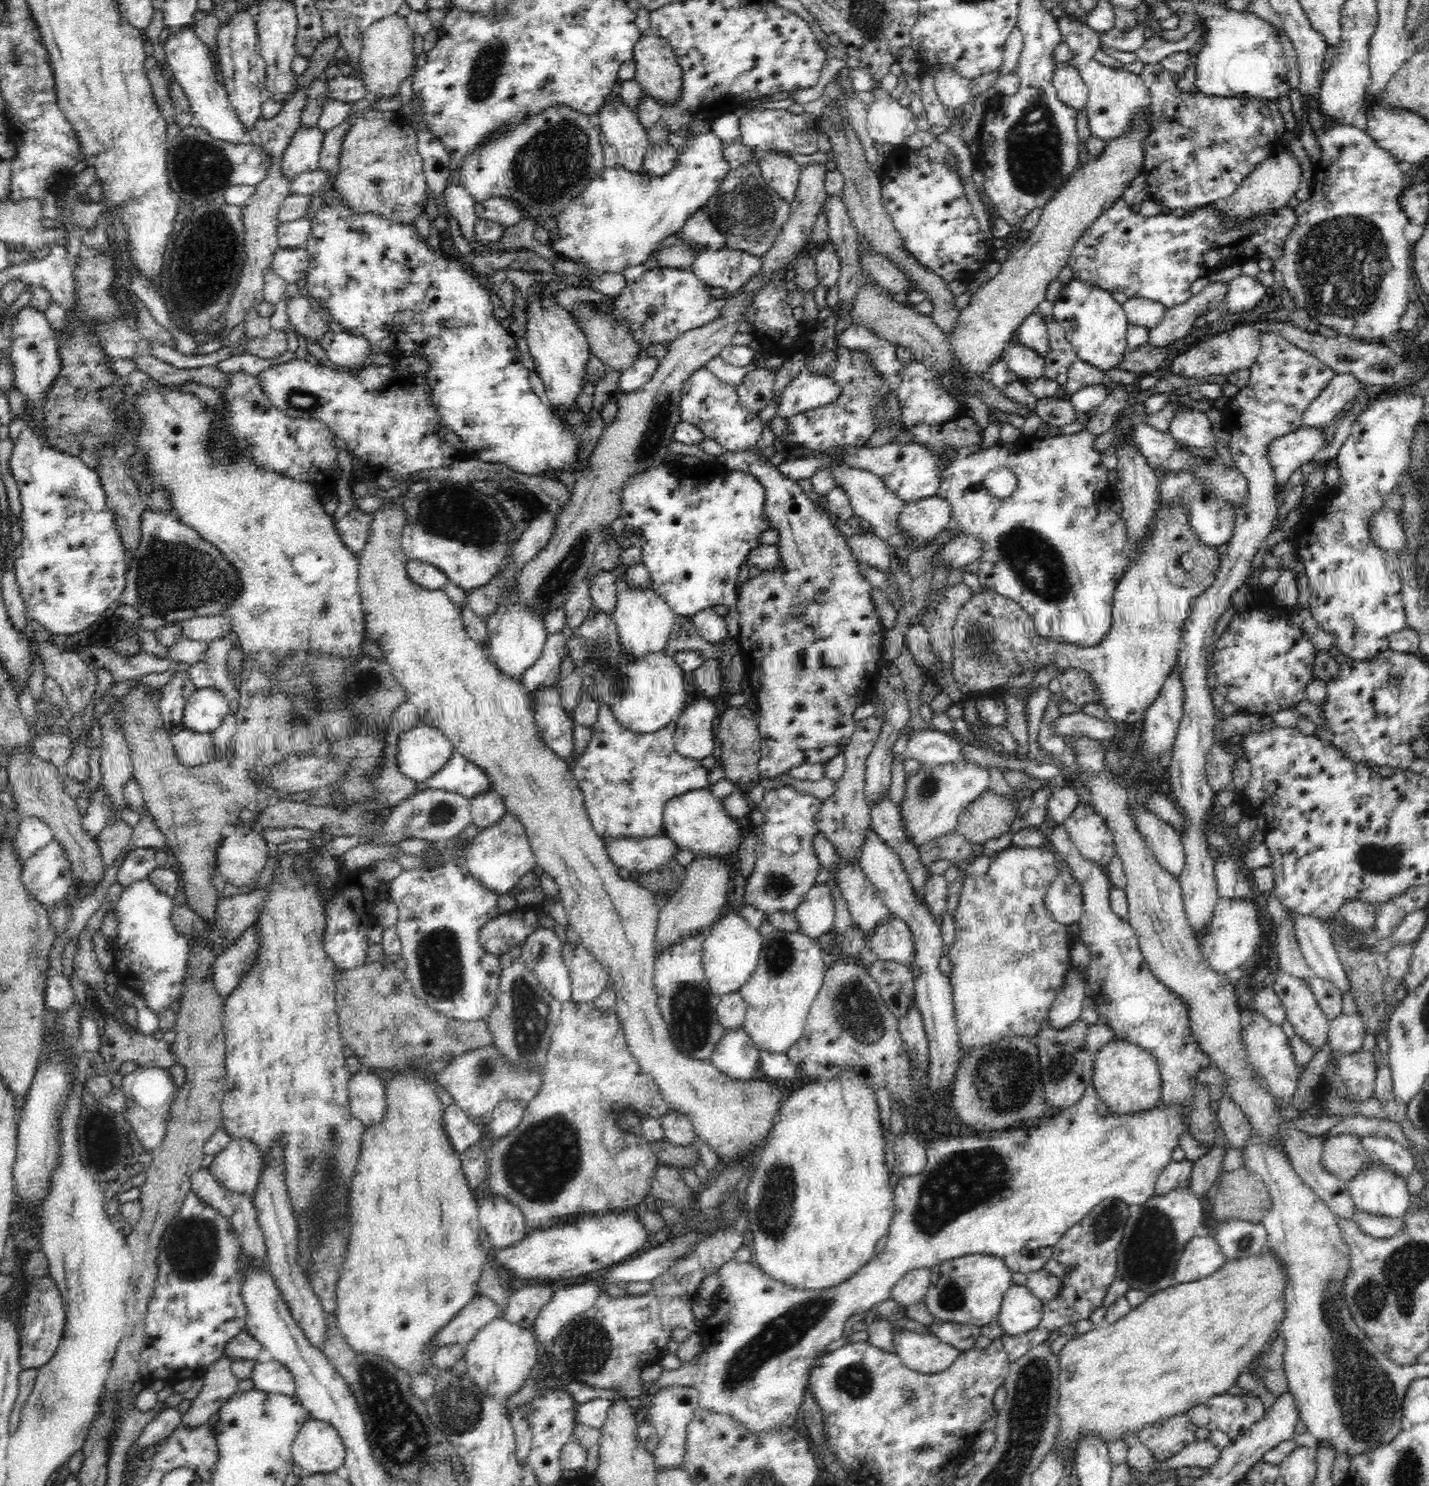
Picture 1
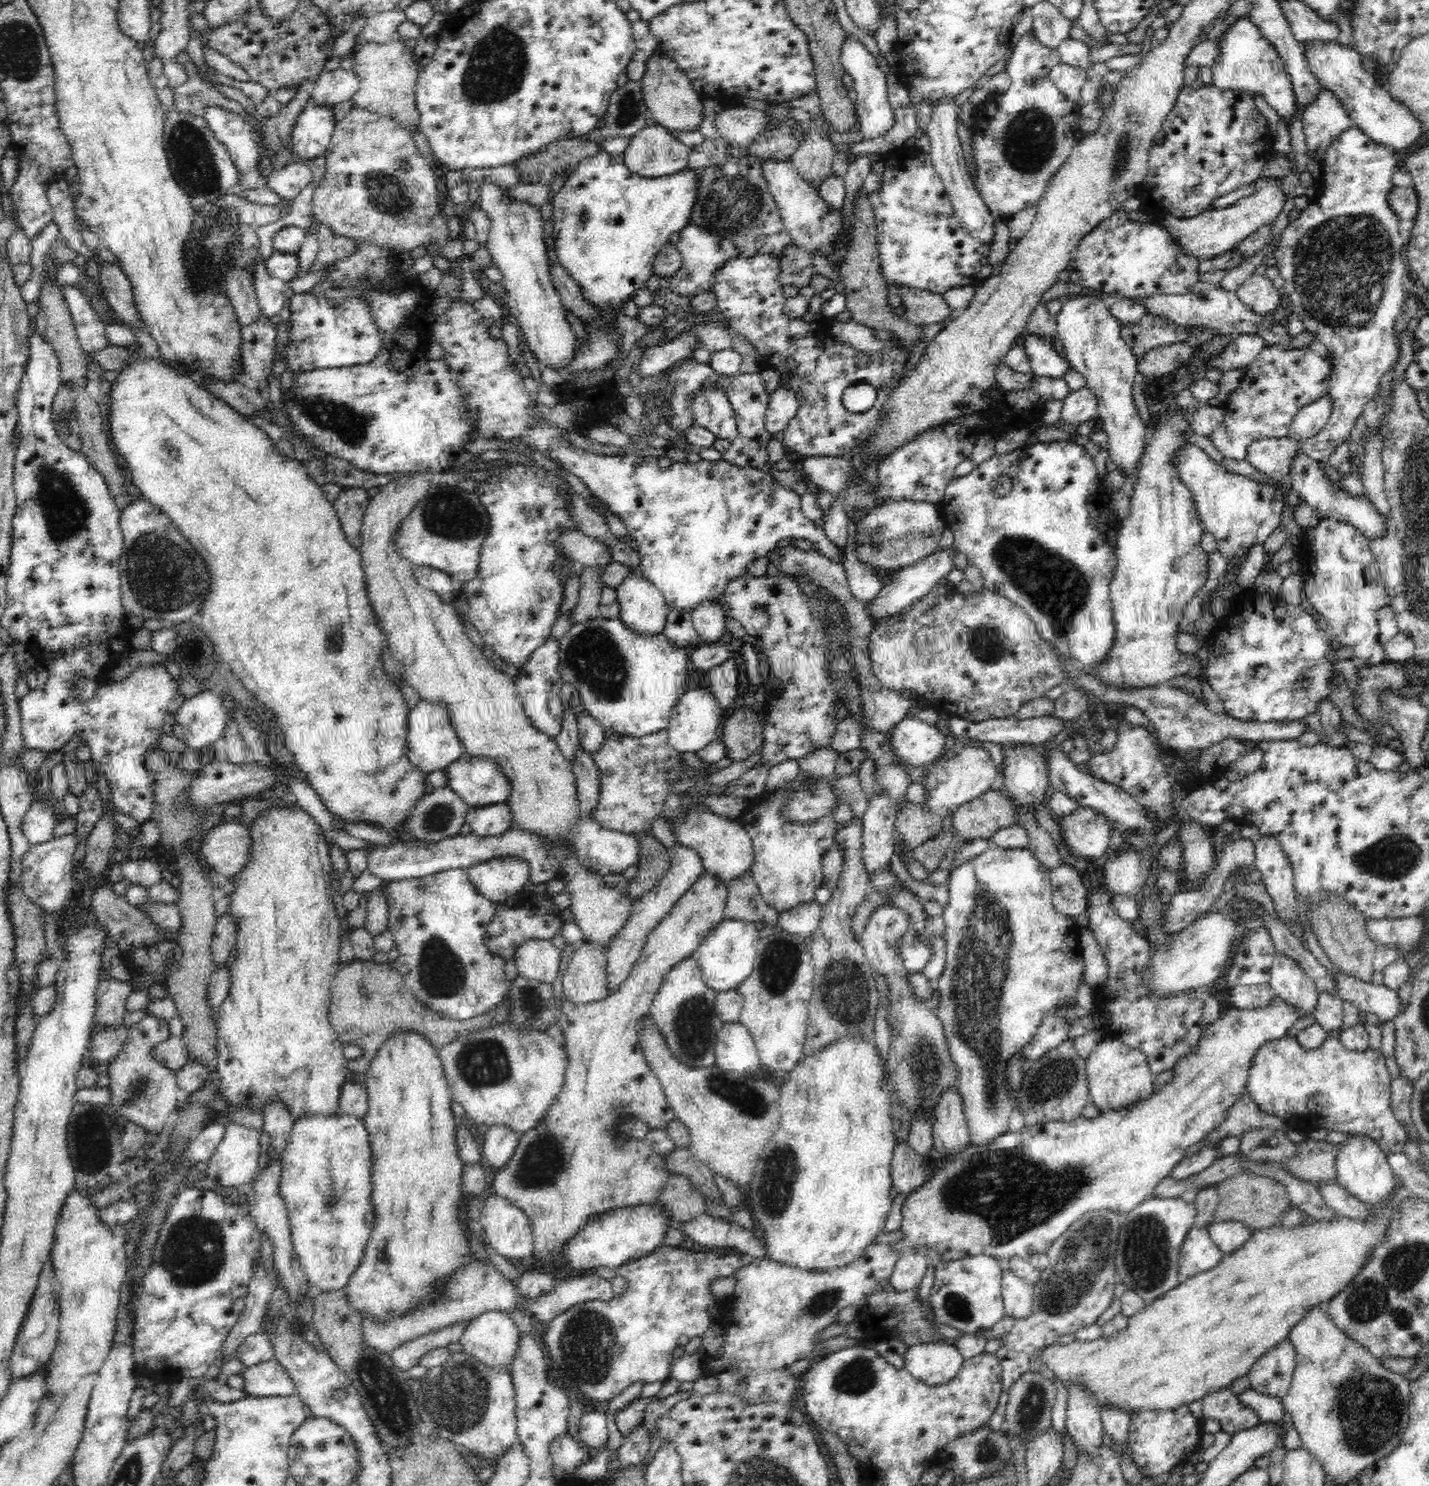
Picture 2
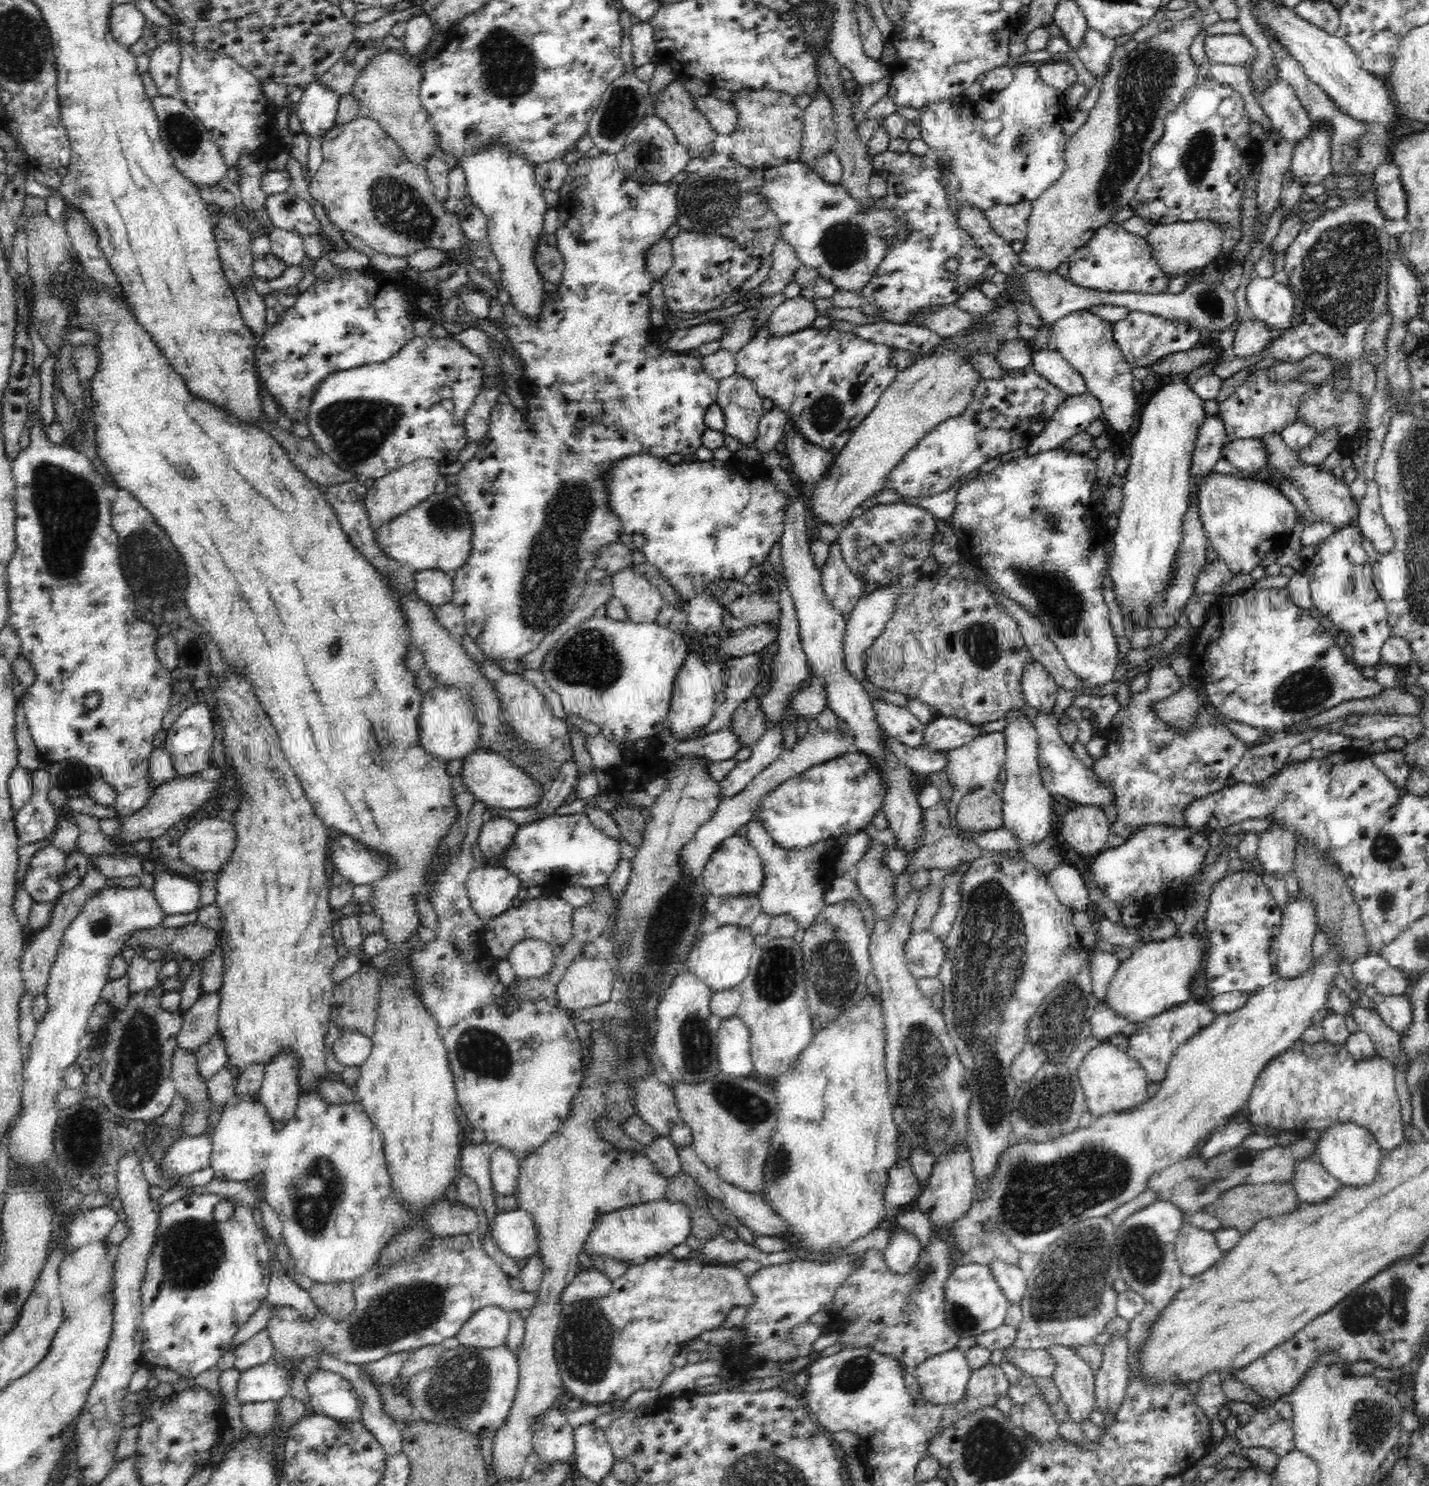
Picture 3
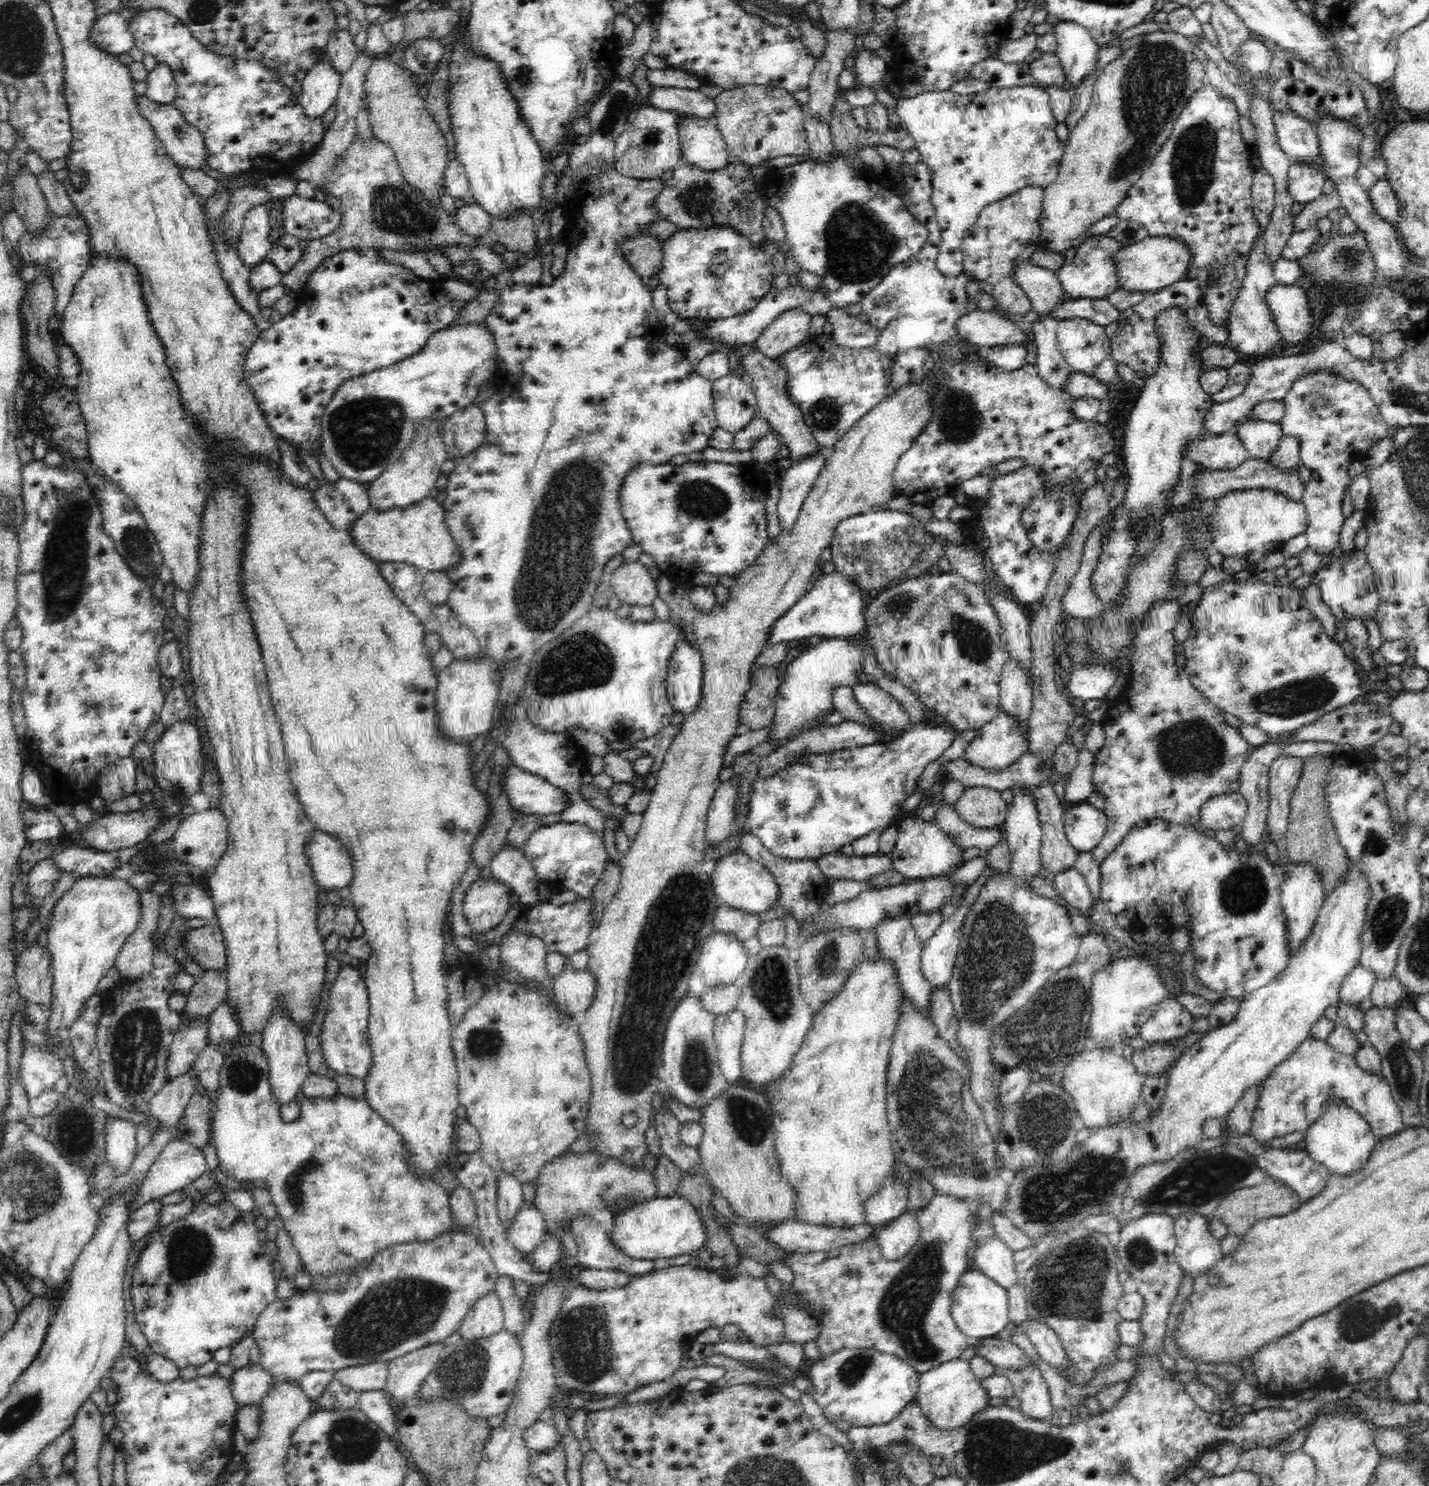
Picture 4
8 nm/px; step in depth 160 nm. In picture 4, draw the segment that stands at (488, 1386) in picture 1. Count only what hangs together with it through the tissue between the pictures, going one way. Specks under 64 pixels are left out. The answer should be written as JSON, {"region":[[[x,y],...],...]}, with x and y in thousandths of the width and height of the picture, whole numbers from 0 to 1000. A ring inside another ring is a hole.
{"region":[[[343,869],[329,880],[320,896],[326,902],[340,900],[350,896],[353,888],[349,872],[347,869]]]}

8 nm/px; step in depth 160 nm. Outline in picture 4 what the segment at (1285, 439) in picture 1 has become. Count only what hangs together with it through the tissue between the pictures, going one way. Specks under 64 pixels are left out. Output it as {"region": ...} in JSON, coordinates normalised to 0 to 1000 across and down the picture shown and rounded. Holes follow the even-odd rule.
{"region":[[[863,290],[845,293],[840,292],[827,305],[829,308],[841,313],[844,317],[864,316],[875,308],[871,298]]]}

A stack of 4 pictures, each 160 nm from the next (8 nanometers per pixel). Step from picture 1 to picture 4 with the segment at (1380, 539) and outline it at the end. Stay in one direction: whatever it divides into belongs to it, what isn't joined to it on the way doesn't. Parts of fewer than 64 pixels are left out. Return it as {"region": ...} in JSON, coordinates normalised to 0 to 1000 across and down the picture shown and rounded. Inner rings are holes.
{"region":[[[868,281],[862,289],[871,298],[876,309],[886,309],[892,306],[897,292],[894,285]]]}

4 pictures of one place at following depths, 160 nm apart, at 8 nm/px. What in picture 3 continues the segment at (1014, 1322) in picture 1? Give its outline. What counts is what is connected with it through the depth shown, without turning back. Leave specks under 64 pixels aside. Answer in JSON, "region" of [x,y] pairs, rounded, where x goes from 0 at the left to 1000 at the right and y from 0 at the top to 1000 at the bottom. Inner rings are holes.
{"region":[[[696,847],[692,851],[706,878],[714,878],[719,867],[719,860],[717,859],[715,854],[699,847]]]}

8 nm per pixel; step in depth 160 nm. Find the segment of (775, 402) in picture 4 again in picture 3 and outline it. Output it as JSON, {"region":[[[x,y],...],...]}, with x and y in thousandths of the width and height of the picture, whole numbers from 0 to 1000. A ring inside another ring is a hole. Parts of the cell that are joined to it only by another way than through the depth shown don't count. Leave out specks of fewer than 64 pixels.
{"region":[[[552,281],[550,284],[548,297],[549,306],[551,306],[551,310],[554,310],[555,317],[561,325],[571,326],[571,323],[575,322],[575,319],[582,315],[585,306],[563,296],[555,288]]]}

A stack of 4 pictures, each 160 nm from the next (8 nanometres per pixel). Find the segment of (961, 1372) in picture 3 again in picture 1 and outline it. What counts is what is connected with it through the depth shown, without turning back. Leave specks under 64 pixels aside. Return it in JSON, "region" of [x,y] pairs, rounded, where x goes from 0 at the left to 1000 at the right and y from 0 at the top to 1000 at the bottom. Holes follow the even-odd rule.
{"region":[[[632,895],[625,898],[626,910],[634,920],[647,925],[662,922],[672,910],[652,898]]]}

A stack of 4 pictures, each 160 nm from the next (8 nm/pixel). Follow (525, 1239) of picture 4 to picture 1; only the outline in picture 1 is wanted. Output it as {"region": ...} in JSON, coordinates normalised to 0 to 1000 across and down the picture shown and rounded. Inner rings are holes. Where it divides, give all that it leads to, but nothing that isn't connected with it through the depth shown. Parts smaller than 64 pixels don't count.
{"region":[[[344,803],[339,808],[334,808],[334,815],[341,838],[354,840],[361,837],[370,829],[365,814],[355,809],[353,806]]]}

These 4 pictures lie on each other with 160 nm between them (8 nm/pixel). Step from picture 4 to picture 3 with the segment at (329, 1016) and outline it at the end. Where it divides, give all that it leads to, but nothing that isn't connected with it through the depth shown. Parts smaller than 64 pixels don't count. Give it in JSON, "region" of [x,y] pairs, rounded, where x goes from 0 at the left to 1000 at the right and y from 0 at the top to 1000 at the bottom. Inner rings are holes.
{"region":[[[239,692],[238,698],[233,702],[233,709],[238,717],[253,717],[259,711],[261,701],[250,693]]]}

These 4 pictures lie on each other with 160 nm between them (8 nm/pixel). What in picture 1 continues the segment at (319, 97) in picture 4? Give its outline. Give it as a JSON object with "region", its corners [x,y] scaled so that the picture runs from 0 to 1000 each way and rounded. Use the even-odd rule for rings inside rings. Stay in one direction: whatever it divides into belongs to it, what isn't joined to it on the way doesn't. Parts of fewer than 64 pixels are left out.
{"region":[[[223,85],[210,85],[200,100],[197,108],[197,118],[202,122],[206,122],[213,116],[223,114],[223,106],[228,90]]]}

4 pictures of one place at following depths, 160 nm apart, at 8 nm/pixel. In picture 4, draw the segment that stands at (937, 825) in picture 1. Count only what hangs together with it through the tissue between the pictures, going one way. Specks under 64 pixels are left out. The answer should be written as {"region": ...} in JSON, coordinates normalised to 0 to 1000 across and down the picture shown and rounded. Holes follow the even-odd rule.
{"region":[[[700,478],[696,485],[684,491],[684,495],[678,500],[674,511],[689,518],[698,519],[701,517],[705,517],[719,507],[719,496],[719,493],[715,493],[714,487],[710,484],[710,482]]]}

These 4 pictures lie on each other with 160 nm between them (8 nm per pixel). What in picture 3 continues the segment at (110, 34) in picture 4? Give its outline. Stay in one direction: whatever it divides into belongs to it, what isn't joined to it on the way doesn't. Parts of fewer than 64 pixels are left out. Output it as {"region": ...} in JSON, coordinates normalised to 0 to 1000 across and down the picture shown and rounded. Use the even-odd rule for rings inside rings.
{"region":[[[94,2],[80,3],[77,8],[77,23],[80,27],[91,32],[99,26],[101,20],[101,9]]]}

